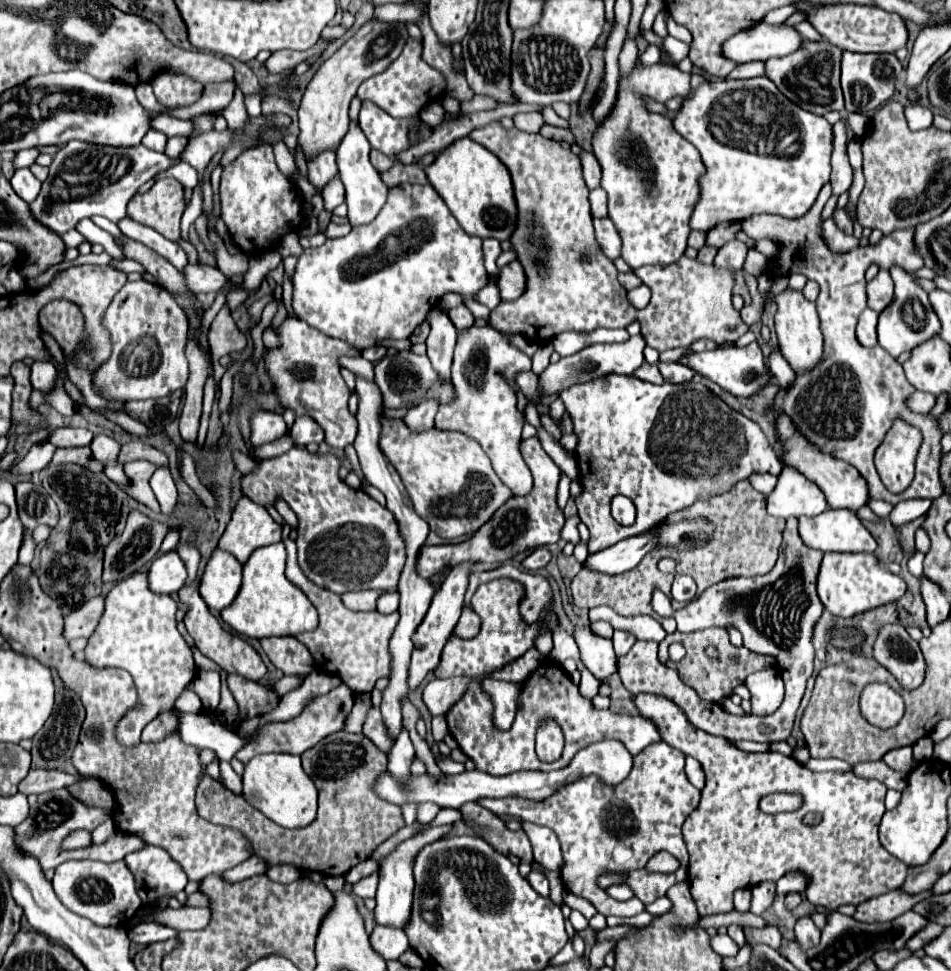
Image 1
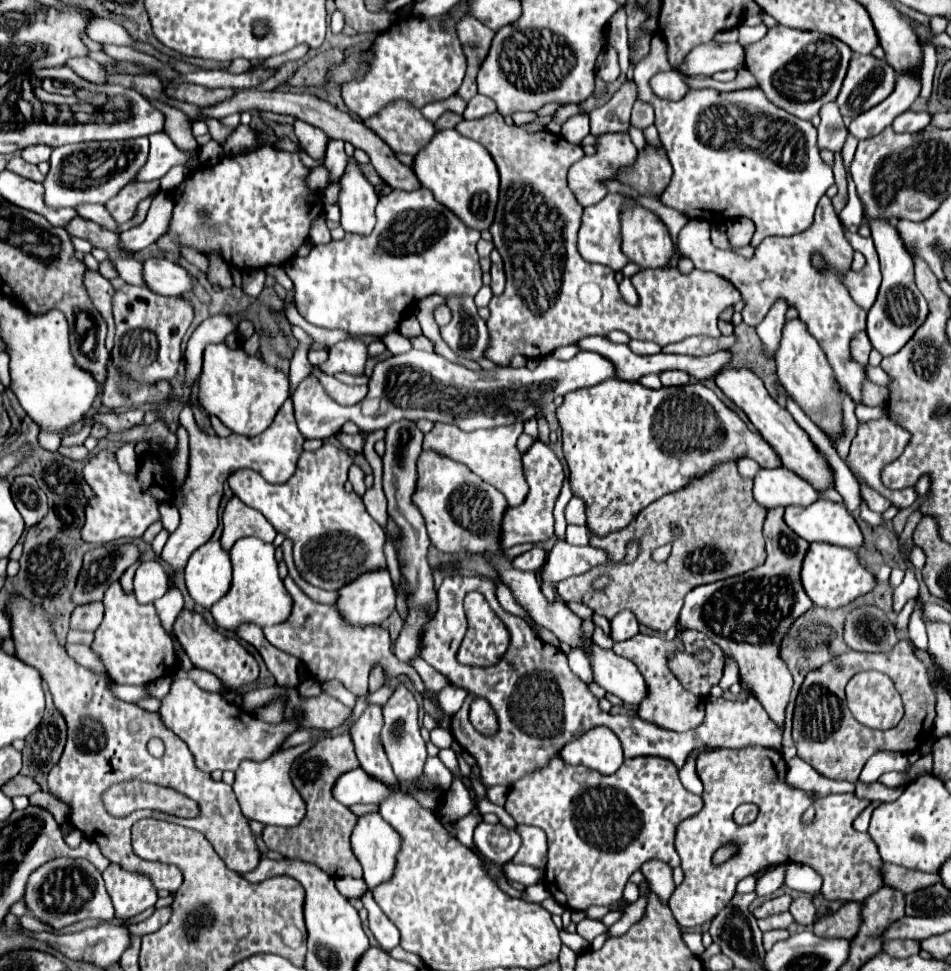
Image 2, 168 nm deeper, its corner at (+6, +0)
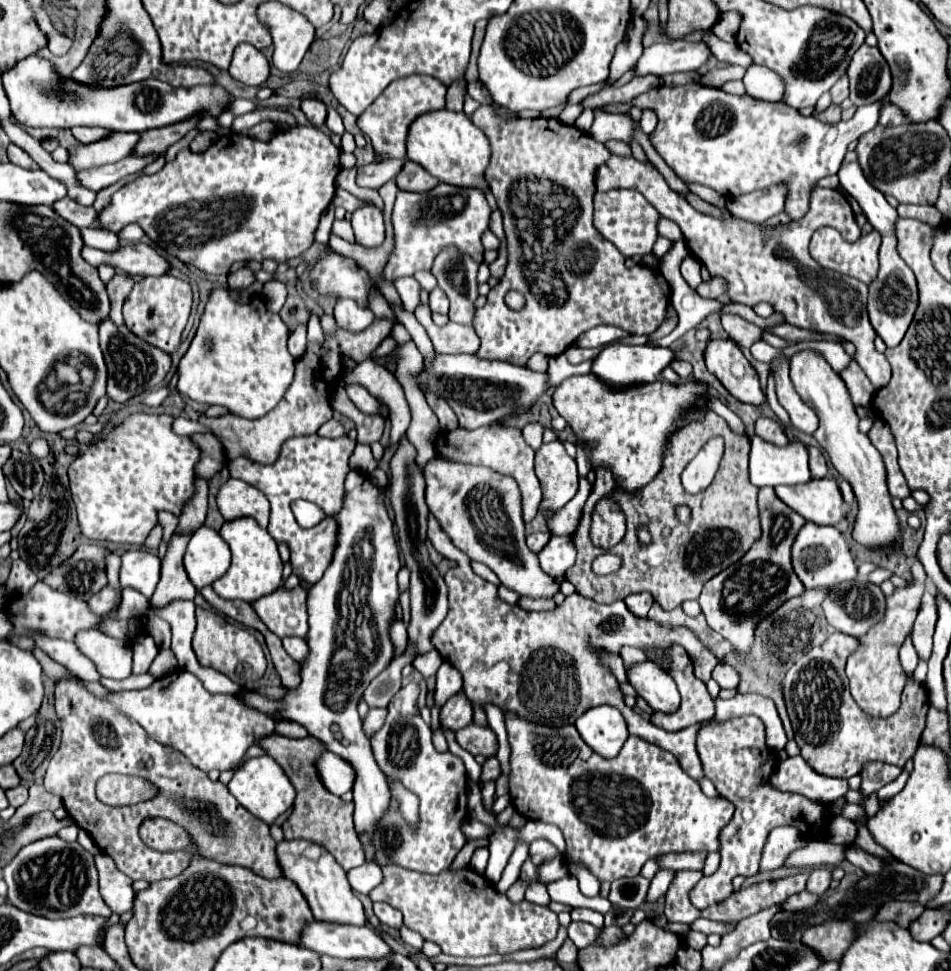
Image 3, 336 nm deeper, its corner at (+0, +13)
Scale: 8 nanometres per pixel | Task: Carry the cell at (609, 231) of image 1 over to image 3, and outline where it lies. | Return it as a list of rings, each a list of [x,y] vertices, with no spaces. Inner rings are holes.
[[[614,189],[614,191],[606,191],[606,193],[596,193],[593,204],[594,227],[608,241],[612,241],[624,257],[648,255],[652,251],[652,245],[658,239],[660,213],[654,209],[654,205],[642,193],[630,191],[630,189]]]

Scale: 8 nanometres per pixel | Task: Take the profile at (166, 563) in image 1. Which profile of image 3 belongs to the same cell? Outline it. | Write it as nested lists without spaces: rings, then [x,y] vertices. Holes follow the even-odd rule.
[[[128,551],[120,559],[120,585],[132,587],[150,599],[160,575],[160,559],[150,551]]]

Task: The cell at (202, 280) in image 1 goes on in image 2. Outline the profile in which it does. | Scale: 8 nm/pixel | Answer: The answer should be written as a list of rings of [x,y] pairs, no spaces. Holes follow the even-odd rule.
[[[168,258],[144,260],[144,280],[152,292],[162,296],[184,296],[192,292],[190,272]]]

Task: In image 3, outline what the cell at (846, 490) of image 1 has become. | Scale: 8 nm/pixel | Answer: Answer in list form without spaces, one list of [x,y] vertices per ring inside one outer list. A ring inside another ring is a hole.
[[[712,339],[704,349],[706,367],[742,403],[760,405],[766,401],[760,381],[742,349],[732,339]]]

